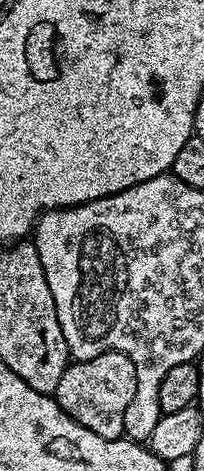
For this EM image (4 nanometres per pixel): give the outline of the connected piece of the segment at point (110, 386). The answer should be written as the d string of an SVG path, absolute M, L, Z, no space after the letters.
M107 351L98 357L71 362L60 381L54 398L68 416L106 440L124 435L126 408L137 392L137 367L121 351Z

